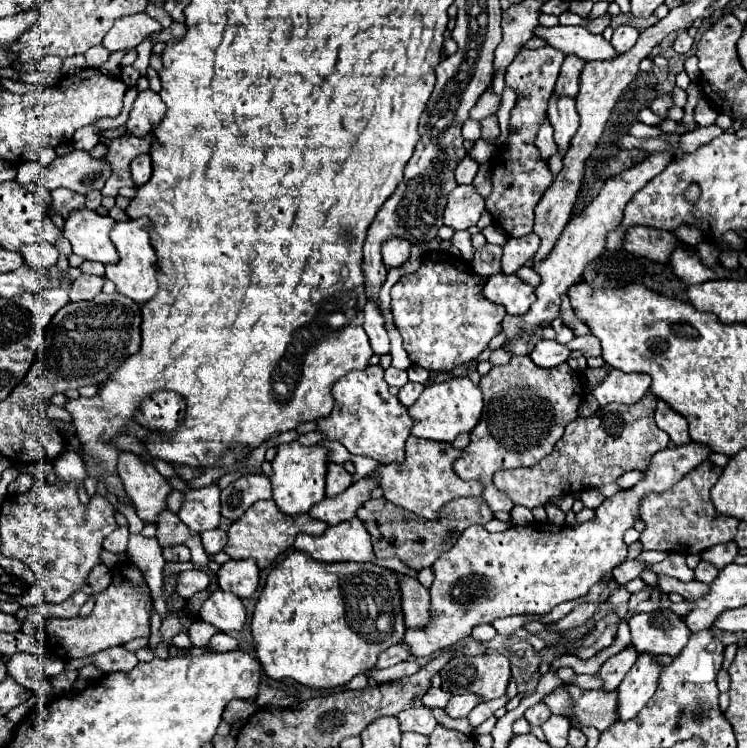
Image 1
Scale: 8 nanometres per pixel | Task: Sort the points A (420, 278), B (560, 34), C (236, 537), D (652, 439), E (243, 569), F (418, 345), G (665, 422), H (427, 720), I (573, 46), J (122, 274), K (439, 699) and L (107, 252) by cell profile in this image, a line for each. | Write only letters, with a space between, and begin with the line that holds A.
A F
B I
C
D
E
G
H
J
K
L

